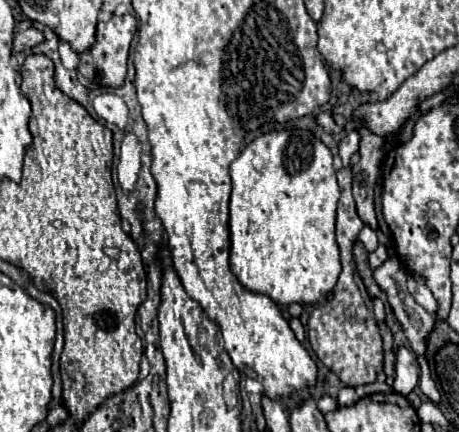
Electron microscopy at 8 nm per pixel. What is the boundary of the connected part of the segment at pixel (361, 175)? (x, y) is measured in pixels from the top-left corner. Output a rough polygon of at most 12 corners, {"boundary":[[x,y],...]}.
{"boundary":[[361,134],[361,160],[353,166],[359,218],[377,230],[375,182],[383,138]]}

